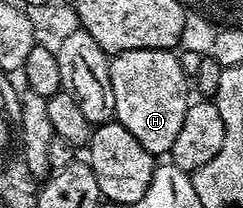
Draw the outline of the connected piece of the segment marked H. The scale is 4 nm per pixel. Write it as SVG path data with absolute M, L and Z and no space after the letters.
M135 49L134 51L119 51L109 59L110 79L112 92L115 95L115 119L122 123L147 149L150 155L160 157L168 156L175 145L175 137L179 137L179 128L183 126L183 117L187 113L191 96L190 80L183 73L183 65L179 65L177 55L172 50L156 51L155 49Z

